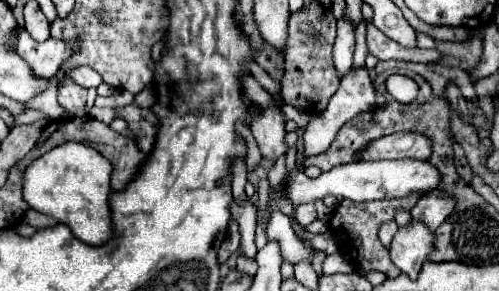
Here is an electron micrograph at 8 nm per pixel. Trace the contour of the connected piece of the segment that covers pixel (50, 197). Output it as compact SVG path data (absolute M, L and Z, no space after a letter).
M62 143L34 159L22 175L22 197L30 209L68 225L72 233L88 243L100 245L112 237L108 211L108 179L112 165L94 147L84 143Z

